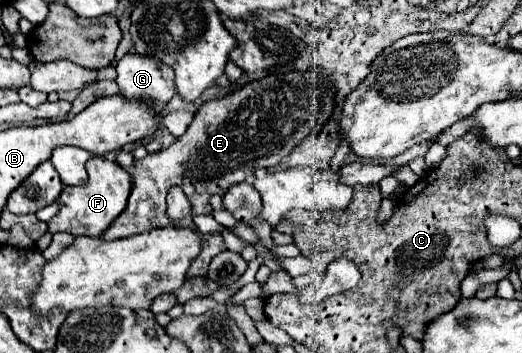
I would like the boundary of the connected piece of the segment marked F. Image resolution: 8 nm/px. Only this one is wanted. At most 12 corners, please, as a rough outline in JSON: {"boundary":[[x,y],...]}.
{"boundary":[[93,156],[65,186],[49,232],[103,236],[125,210],[131,176]]}

